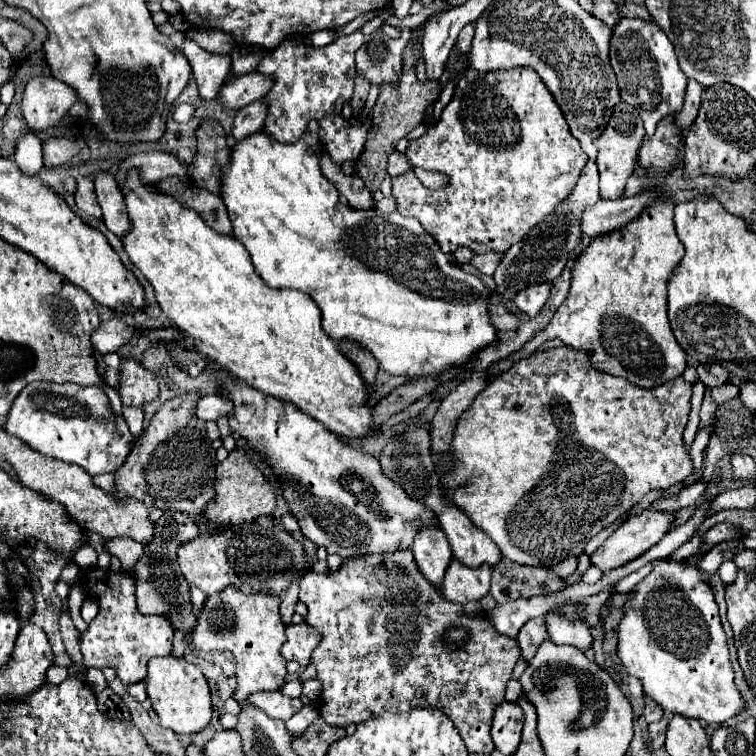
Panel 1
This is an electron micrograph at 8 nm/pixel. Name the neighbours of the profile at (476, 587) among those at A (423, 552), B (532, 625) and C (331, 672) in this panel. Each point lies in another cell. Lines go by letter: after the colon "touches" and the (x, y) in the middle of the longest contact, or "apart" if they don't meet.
A: touches (444, 574)
B: apart
C: touches (450, 601)

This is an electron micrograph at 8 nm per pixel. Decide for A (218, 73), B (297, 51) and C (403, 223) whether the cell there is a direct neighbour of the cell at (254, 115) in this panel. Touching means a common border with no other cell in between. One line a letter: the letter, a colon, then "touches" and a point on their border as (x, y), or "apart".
A: apart
B: touches (268, 112)
C: touches (248, 135)

